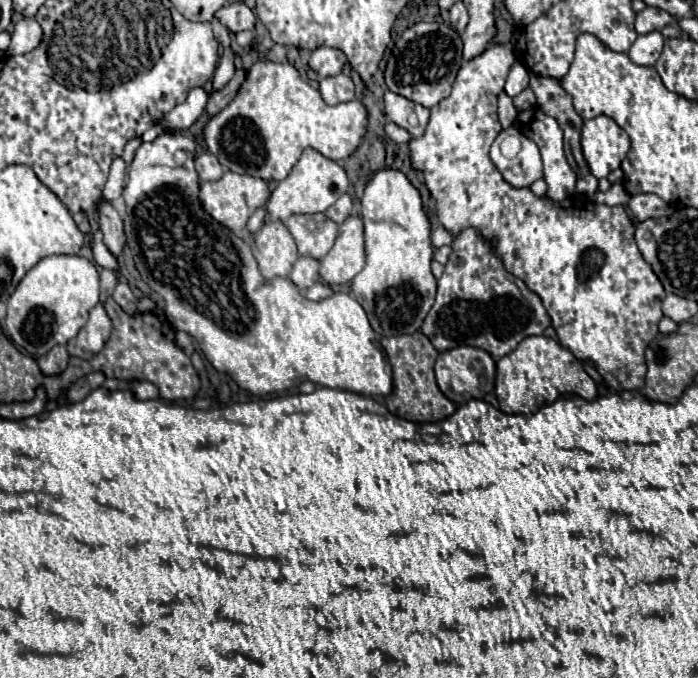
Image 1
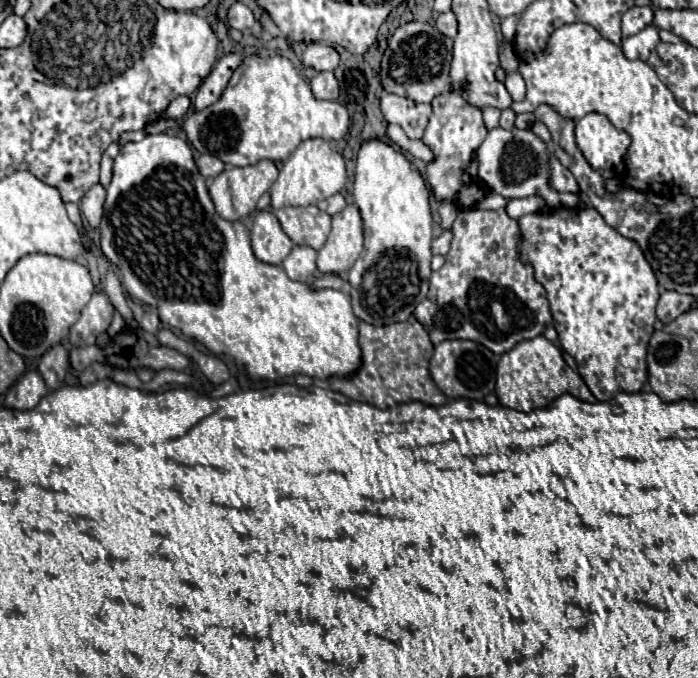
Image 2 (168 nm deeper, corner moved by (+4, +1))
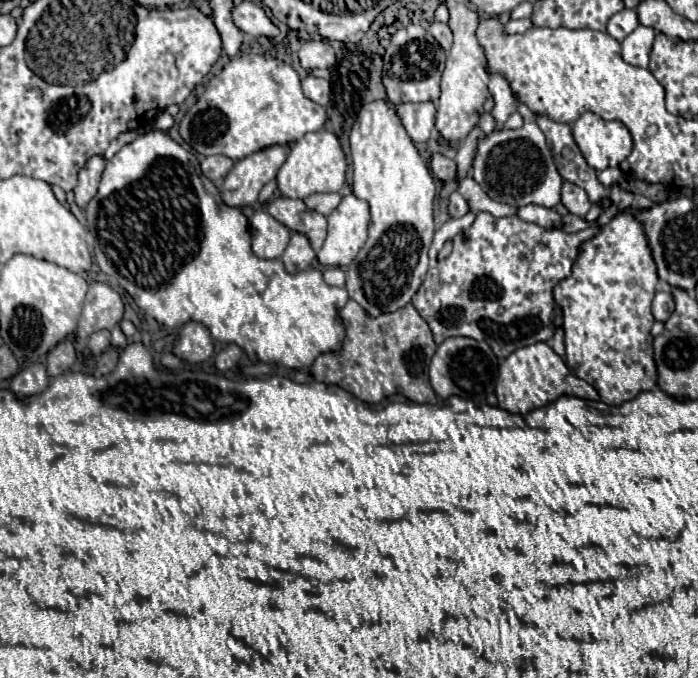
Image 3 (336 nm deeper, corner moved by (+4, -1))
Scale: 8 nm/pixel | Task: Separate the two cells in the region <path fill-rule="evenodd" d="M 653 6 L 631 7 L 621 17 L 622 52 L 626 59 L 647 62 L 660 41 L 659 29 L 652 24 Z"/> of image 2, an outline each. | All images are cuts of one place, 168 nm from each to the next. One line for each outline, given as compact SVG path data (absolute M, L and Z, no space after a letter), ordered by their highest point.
M653 6L631 7L621 17L621 33L623 37L630 37L642 31L644 27L652 25L654 18Z
M652 24L644 27L644 29L636 33L636 35L623 37L621 48L626 59L647 62L650 52L656 48L656 45L658 45L660 41L658 31L659 29Z

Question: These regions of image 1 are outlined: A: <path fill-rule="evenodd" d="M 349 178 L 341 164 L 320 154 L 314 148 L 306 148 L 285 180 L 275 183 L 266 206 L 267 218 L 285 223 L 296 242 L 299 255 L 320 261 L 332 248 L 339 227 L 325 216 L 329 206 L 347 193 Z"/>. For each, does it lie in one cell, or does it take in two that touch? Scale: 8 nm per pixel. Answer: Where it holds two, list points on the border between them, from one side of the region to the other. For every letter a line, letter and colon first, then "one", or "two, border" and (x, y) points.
A: two, border (324, 213), (294, 213), (284, 222)

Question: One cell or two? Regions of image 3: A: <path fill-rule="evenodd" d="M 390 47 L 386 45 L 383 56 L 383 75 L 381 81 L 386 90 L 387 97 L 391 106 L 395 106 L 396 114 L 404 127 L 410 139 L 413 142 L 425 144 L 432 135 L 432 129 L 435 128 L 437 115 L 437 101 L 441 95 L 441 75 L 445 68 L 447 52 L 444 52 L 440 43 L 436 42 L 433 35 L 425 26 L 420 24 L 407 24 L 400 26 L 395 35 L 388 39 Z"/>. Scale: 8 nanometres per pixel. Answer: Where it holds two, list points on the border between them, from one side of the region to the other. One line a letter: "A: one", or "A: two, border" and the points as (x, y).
A: two, border (435, 105), (427, 100), (399, 102), (395, 106)

